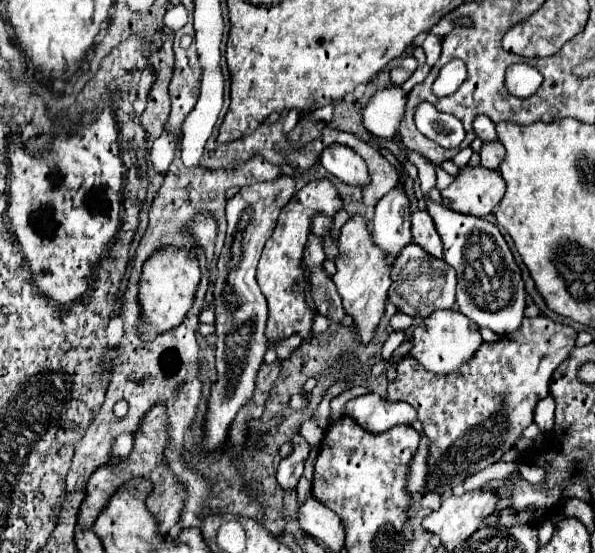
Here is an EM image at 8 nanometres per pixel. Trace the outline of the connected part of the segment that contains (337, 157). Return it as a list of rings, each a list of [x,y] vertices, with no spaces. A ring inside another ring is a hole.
[[[332,144],[332,148],[326,148],[324,154],[320,154],[320,162],[332,176],[346,184],[364,186],[368,182],[368,168],[364,160],[360,160],[360,154],[352,152],[352,148]]]

